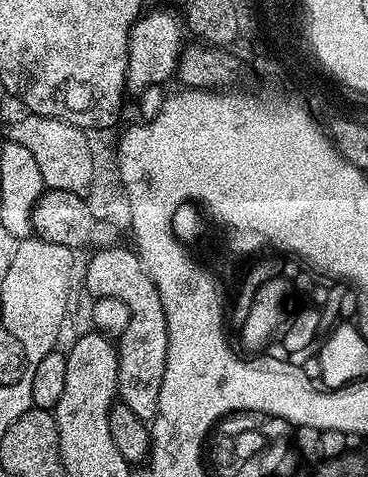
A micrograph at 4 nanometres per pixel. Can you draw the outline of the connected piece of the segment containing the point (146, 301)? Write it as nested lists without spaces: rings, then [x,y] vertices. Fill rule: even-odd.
[[[123,244],[106,246],[103,250],[96,250],[90,255],[87,262],[87,290],[92,294],[92,299],[103,297],[115,297],[121,300],[129,308],[129,324],[131,334],[135,338],[143,338],[143,334],[151,334],[151,366],[123,366],[123,374],[117,372],[119,381],[118,401],[123,402],[133,412],[133,416],[144,420],[154,419],[157,412],[157,400],[161,396],[161,380],[165,376],[165,356],[167,355],[167,321],[165,320],[165,308],[161,308],[161,296],[157,292],[155,282],[147,275],[143,268],[143,261],[139,259],[134,249],[126,250]]]

